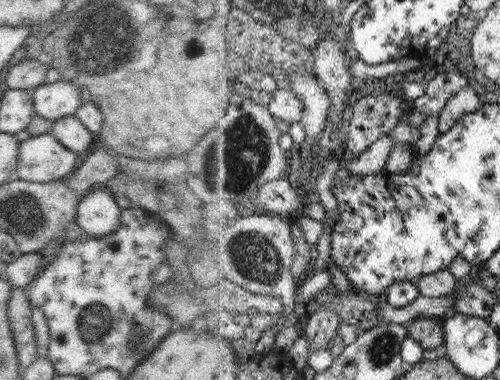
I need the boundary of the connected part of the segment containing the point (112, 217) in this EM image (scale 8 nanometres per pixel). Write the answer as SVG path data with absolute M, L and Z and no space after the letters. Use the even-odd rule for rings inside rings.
M97 187L78 201L77 228L90 237L108 235L120 224L120 208L111 188Z

